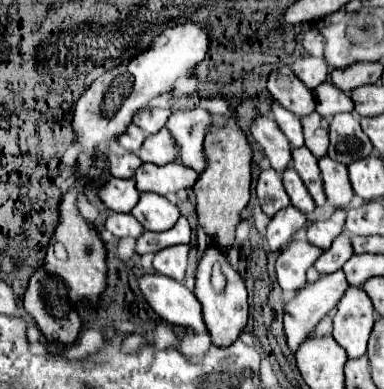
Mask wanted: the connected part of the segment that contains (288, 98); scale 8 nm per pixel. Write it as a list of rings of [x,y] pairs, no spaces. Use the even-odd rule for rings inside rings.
[[[288,65],[276,67],[270,73],[270,77],[268,77],[268,91],[272,93],[272,97],[282,107],[290,109],[298,117],[304,117],[304,115],[312,113],[314,107],[316,107],[312,91],[306,89],[306,85],[302,85],[302,81],[298,81],[296,73]]]

